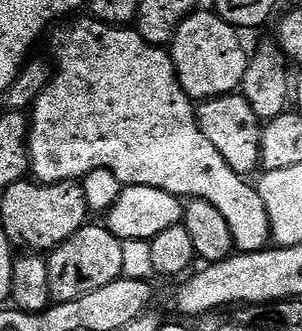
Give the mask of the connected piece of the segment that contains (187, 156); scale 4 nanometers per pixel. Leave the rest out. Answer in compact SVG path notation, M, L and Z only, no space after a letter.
M86 18L77 20L65 32L65 37L57 44L57 60L59 67L54 71L49 84L41 91L37 101L33 103L31 115L29 116L29 170L32 179L42 184L54 184L64 180L80 181L82 176L91 174L91 170L111 170L115 178L119 178L122 186L134 184L135 186L151 186L155 190L163 190L172 196L180 196L189 200L206 200L227 218L227 226L231 230L233 247L237 252L258 252L270 247L271 237L269 219L266 216L266 207L256 187L244 176L240 176L227 162L223 162L223 154L207 142L207 134L197 124L197 114L194 101L190 100L189 95L184 92L177 82L177 71L173 65L173 57L164 47L156 44L148 44L140 34L129 26L114 26L104 24L101 20Z

